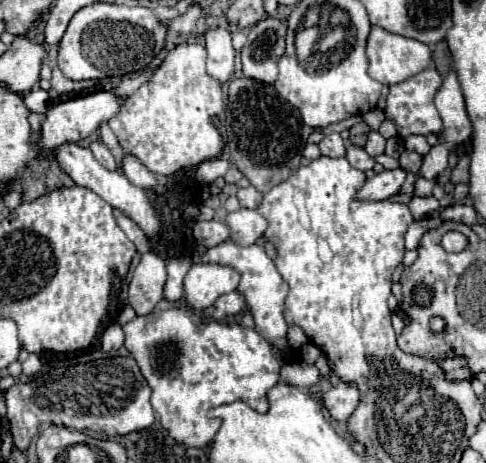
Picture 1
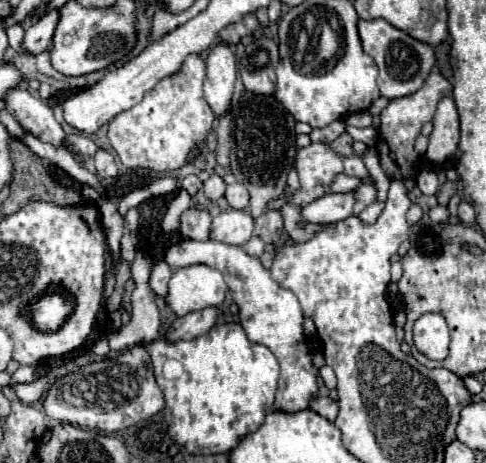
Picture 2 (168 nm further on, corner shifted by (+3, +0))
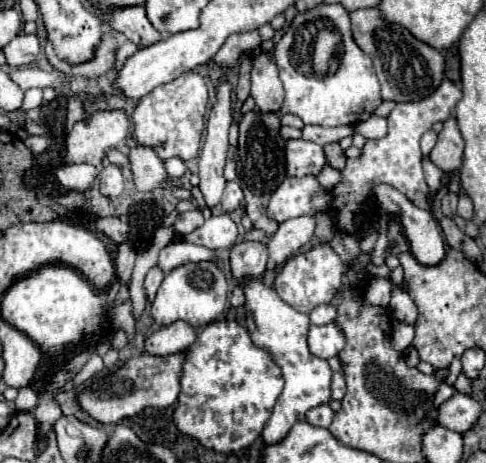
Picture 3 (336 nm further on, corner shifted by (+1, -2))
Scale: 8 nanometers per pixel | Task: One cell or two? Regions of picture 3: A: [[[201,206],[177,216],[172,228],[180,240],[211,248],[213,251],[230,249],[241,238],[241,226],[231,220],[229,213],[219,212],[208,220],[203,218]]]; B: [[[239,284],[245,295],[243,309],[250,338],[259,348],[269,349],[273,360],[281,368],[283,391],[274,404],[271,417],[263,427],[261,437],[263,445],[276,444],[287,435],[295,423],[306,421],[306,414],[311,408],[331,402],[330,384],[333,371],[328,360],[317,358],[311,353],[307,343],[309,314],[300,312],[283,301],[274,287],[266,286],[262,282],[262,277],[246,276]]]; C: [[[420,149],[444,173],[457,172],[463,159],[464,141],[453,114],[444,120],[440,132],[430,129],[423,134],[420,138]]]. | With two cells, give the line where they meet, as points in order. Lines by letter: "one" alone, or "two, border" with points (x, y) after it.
A: two, border (206, 219), (199, 227), (188, 234), (179, 236)
B: one
C: two, border (438, 133), (430, 151), (425, 154)

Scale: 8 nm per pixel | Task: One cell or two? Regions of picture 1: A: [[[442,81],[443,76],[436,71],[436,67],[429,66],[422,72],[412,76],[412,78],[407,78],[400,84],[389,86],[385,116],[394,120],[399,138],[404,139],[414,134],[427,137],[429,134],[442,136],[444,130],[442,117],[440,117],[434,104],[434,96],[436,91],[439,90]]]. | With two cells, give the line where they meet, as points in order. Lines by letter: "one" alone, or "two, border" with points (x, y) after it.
A: one

